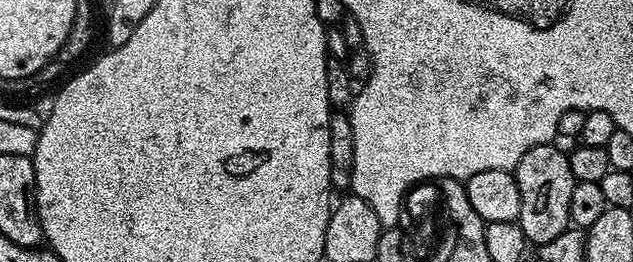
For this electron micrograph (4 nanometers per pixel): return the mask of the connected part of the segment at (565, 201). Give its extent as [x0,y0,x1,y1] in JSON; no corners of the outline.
[515,142,576,245]

